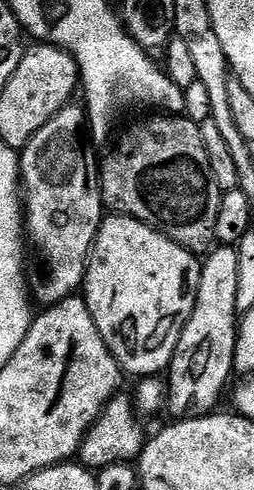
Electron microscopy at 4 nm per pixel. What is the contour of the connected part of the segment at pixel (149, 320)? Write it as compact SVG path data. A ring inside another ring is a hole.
M113 212L102 221L97 229L93 253L89 255L83 297L99 328L101 339L105 341L107 348L117 359L118 366L126 375L157 376L160 375L160 370L161 373L168 371L183 328L197 303L201 268L202 263L198 255L185 250L139 220Z

